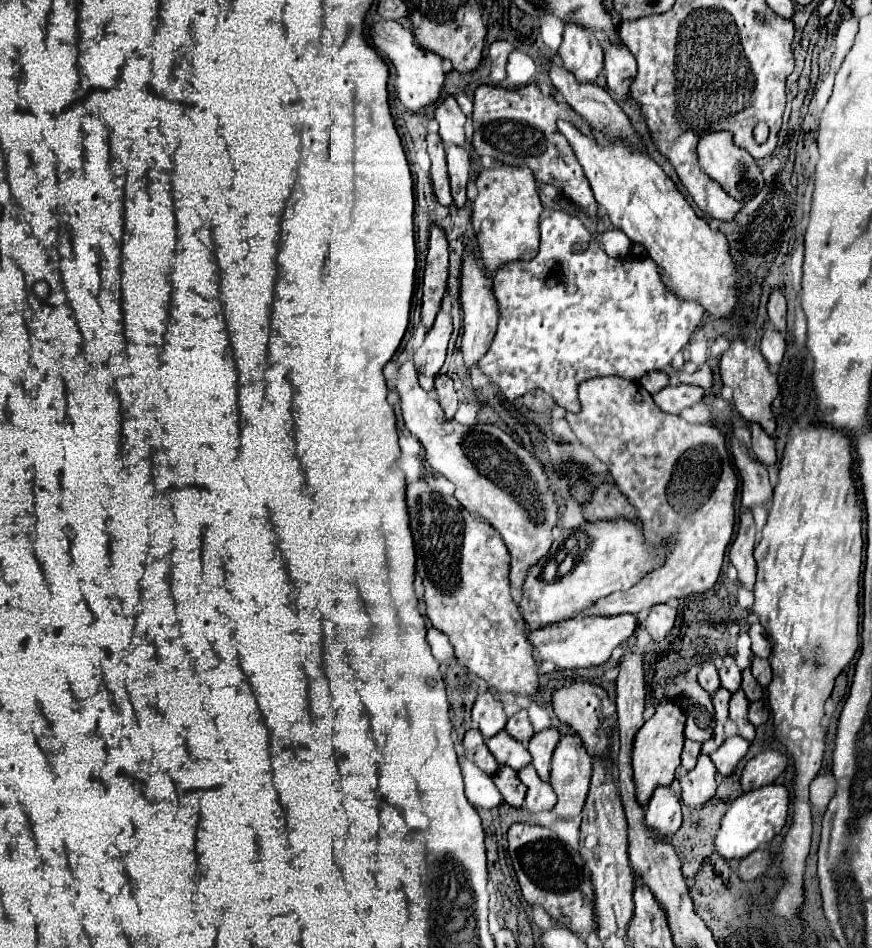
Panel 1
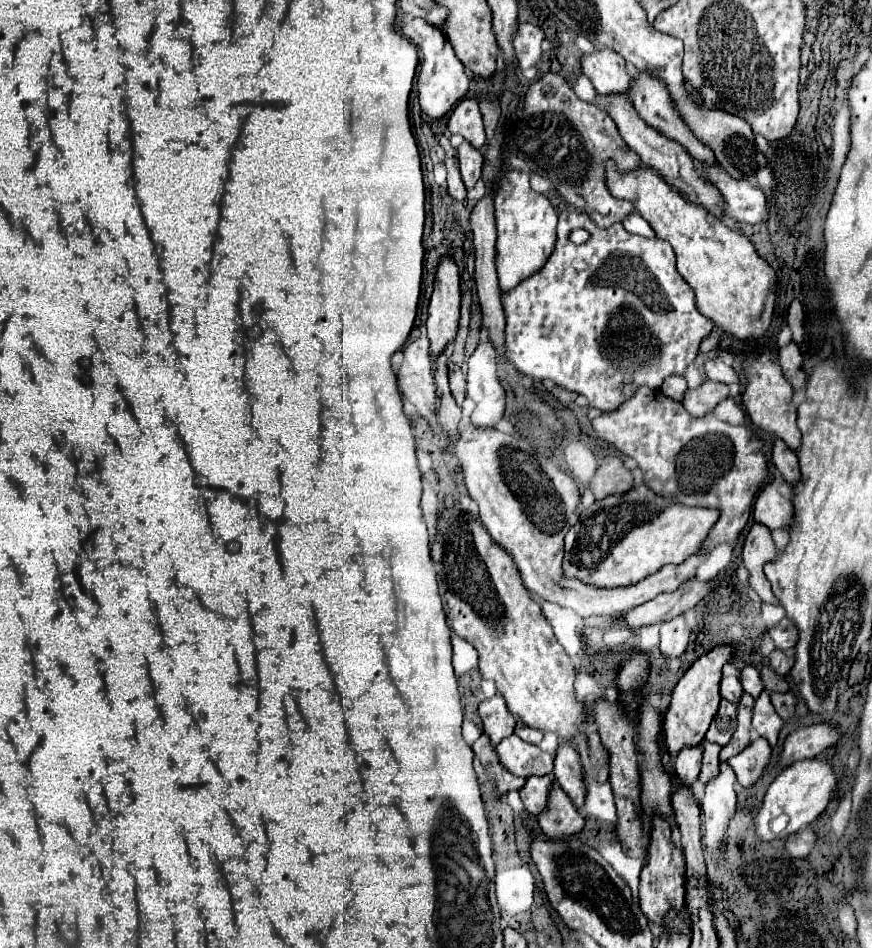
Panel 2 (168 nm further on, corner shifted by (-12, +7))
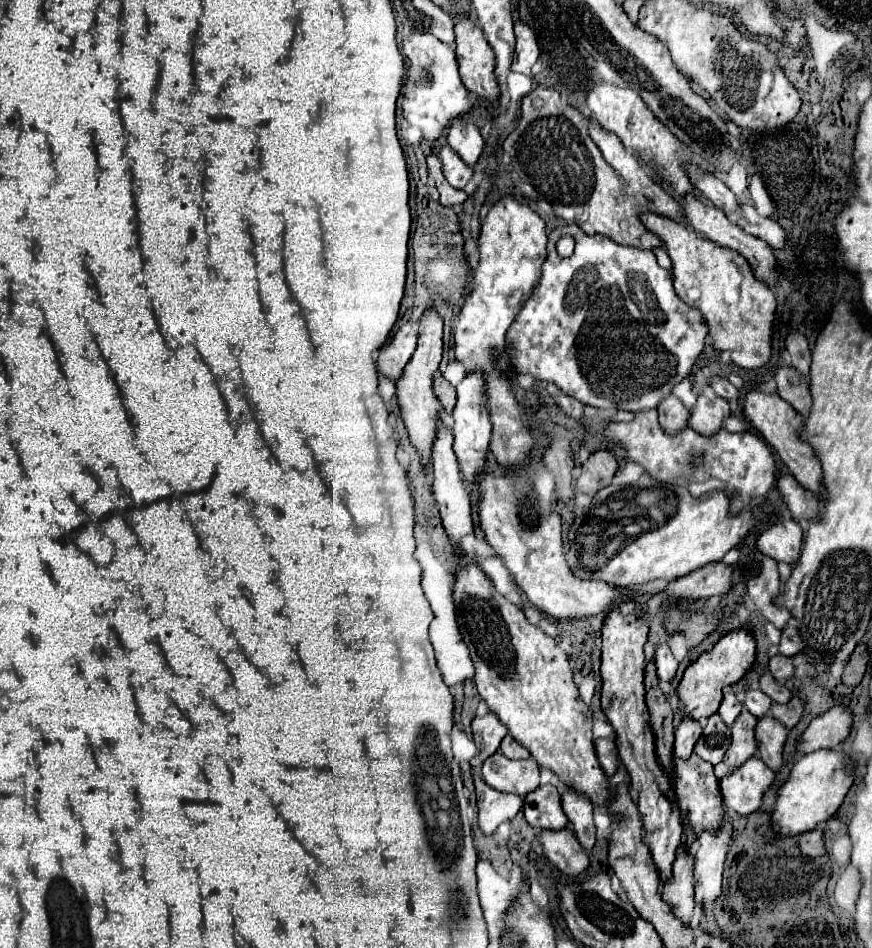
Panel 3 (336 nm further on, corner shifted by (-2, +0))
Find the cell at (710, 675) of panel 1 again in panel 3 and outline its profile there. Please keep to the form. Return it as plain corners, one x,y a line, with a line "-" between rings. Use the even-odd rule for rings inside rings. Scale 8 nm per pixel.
725,692
723,702
721,702
721,708
717,710
719,716
723,718
723,722
725,722
727,726
731,726
731,724
737,720
737,716
739,716
741,710
743,710
743,704
735,698
735,694
733,694
733,692

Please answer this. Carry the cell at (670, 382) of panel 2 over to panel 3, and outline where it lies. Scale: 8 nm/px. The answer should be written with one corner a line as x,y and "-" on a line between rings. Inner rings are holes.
673,394
663,398
663,402
657,406
657,410
659,410
659,424
667,434
675,436
681,432
681,428
687,426
689,410

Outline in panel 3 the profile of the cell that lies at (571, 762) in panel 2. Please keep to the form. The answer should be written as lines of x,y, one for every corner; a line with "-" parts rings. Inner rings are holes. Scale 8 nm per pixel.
565,788
563,800
563,812
567,814
569,822
573,824
575,838
585,850
591,850
595,846
595,824
593,824
593,804
585,800
585,796

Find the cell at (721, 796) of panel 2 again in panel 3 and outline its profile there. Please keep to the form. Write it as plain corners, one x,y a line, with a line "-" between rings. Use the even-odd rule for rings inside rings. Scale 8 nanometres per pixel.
725,822
717,834
703,832
699,836
699,850
695,854
695,902
707,904
721,896
721,874
731,840
731,824

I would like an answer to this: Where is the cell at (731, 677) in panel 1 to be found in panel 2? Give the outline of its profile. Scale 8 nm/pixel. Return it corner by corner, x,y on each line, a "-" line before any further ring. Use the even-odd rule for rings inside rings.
745,665
745,667
741,669
741,685
743,685
743,689
745,689
749,695
753,695
753,697
757,697
757,695
763,691
763,683
761,683
759,671
757,671
753,665

